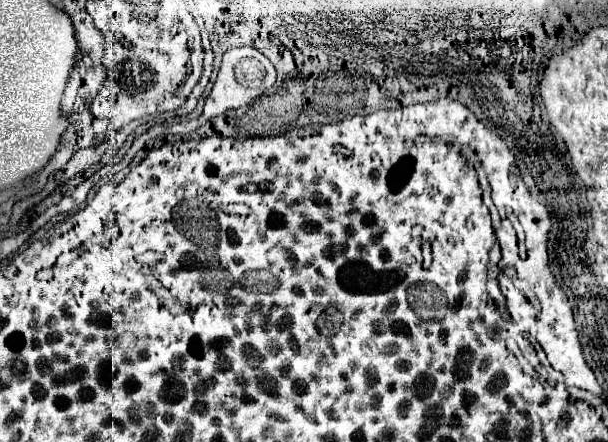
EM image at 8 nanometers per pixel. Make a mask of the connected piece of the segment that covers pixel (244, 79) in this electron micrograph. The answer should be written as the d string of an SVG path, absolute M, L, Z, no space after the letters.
M231 47L231 49L227 49L223 55L223 61L221 61L217 79L213 83L213 89L205 99L203 113L193 121L176 124L176 135L188 135L203 126L203 123L207 123L211 117L221 115L227 109L237 109L237 107L251 103L255 97L259 97L265 91L275 87L275 75L277 73L275 73L273 63L263 53L259 53L257 49L253 49L253 47Z

